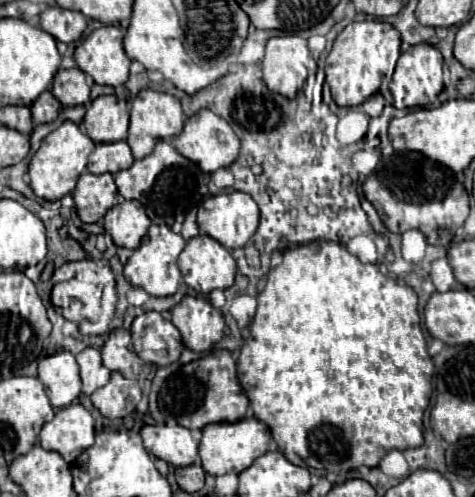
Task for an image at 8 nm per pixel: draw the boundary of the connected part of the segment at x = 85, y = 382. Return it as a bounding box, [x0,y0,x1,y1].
[76,347,110,395]

